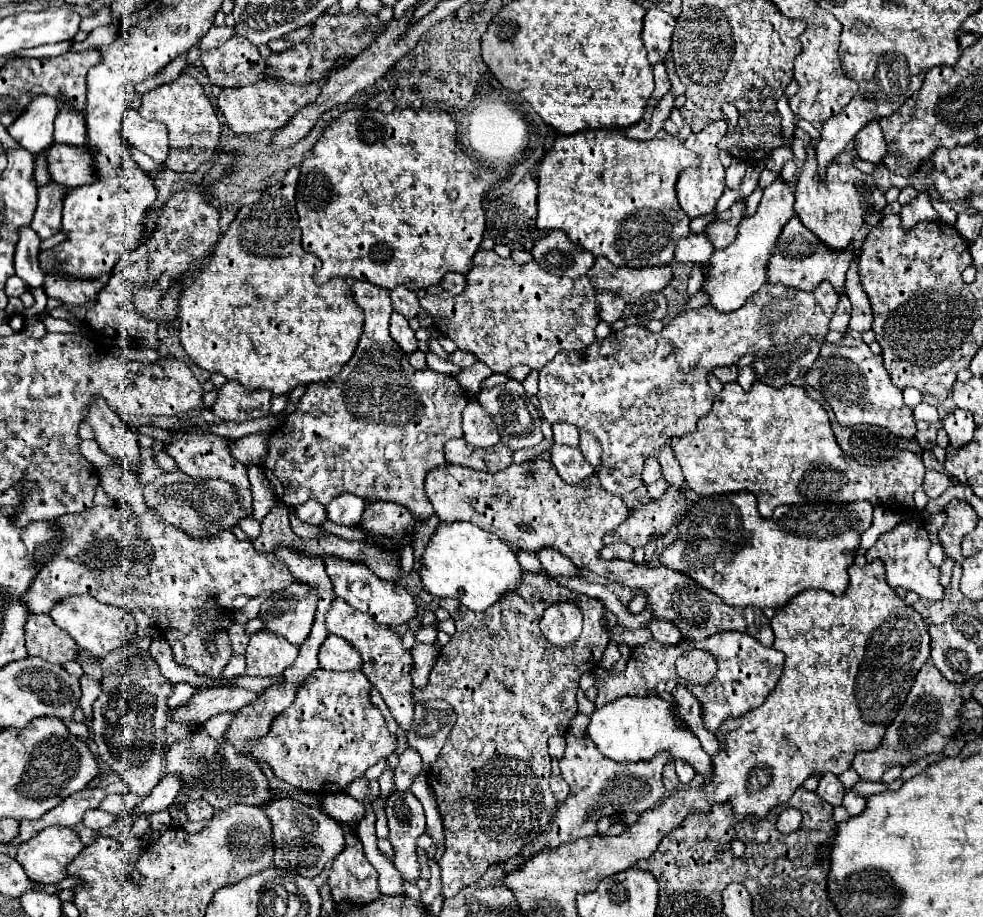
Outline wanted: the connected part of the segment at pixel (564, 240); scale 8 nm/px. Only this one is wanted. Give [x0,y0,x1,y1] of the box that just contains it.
[532,230,596,280]

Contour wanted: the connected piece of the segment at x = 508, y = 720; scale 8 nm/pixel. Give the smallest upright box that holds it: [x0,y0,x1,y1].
[412,572,610,896]

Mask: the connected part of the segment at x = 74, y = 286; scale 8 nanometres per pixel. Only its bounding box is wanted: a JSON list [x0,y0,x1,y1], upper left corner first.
[44,276,104,306]

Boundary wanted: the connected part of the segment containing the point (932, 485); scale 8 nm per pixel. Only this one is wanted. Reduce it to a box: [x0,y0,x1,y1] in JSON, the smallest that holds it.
[924,470,958,498]

